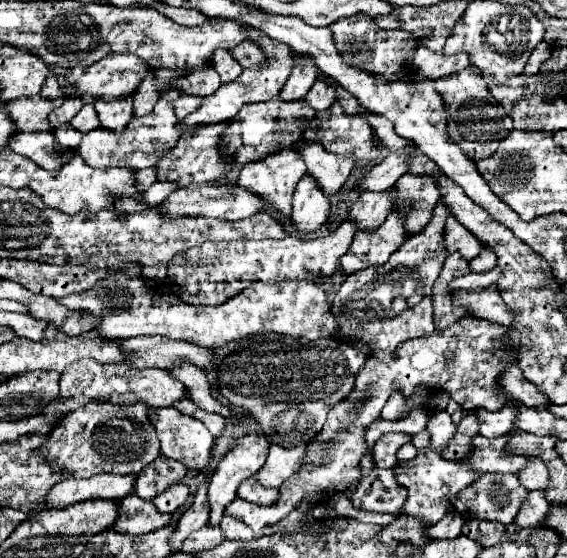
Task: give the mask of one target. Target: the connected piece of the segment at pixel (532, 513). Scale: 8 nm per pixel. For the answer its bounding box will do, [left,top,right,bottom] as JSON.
[514,490,550,528]

